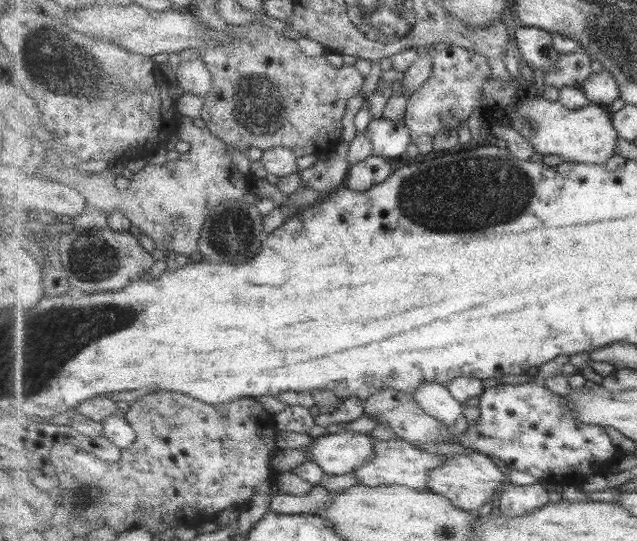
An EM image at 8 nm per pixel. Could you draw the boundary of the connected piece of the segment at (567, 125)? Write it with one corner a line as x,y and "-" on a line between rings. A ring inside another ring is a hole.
543,97
517,100
507,111
499,114
523,138
526,138
539,154
556,154
563,161
583,164
605,164
619,144
620,133
612,121
606,106
587,105
580,109
567,108
561,101
549,101

